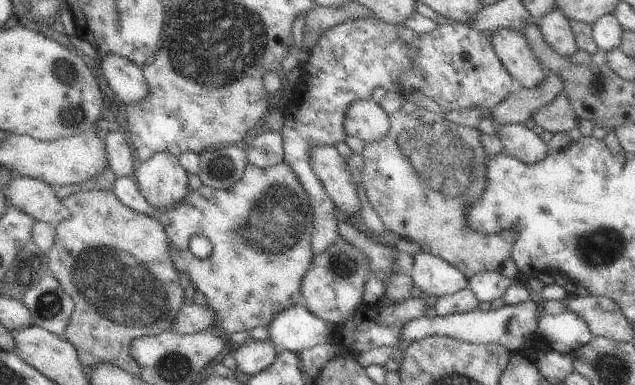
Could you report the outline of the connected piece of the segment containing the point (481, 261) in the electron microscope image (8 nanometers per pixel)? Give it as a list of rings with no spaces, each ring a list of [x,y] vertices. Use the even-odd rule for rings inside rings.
[[[416,108],[412,113],[405,114],[404,112],[396,112],[390,117],[390,129],[387,136],[383,140],[377,142],[366,143],[363,149],[363,162],[365,162],[363,175],[363,186],[365,189],[365,195],[369,200],[369,203],[373,206],[373,210],[377,213],[377,216],[381,218],[385,228],[388,231],[393,231],[400,238],[412,239],[421,246],[421,251],[431,253],[434,257],[443,259],[446,263],[449,263],[452,267],[455,267],[467,280],[477,273],[495,272],[501,271],[504,267],[505,261],[511,259],[511,251],[514,244],[517,242],[518,231],[517,227],[510,226],[509,229],[496,232],[495,234],[483,234],[477,232],[469,226],[468,210],[483,196],[485,189],[488,185],[487,171],[488,171],[488,157],[485,153],[485,149],[481,144],[481,131],[477,128],[469,128],[461,126],[460,124],[452,123],[450,120],[445,120],[443,115],[432,113],[424,108]]]

